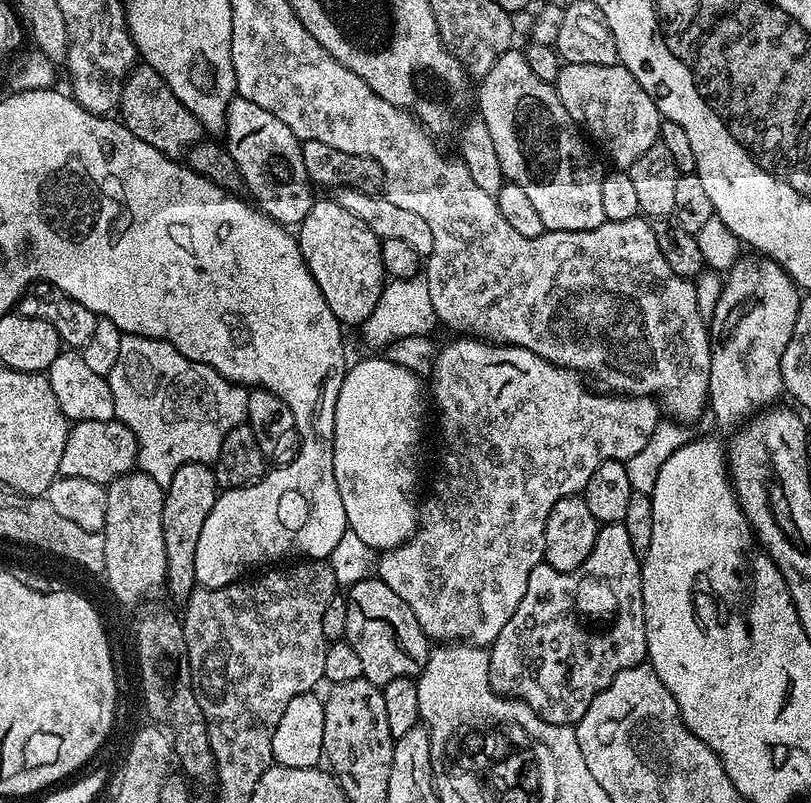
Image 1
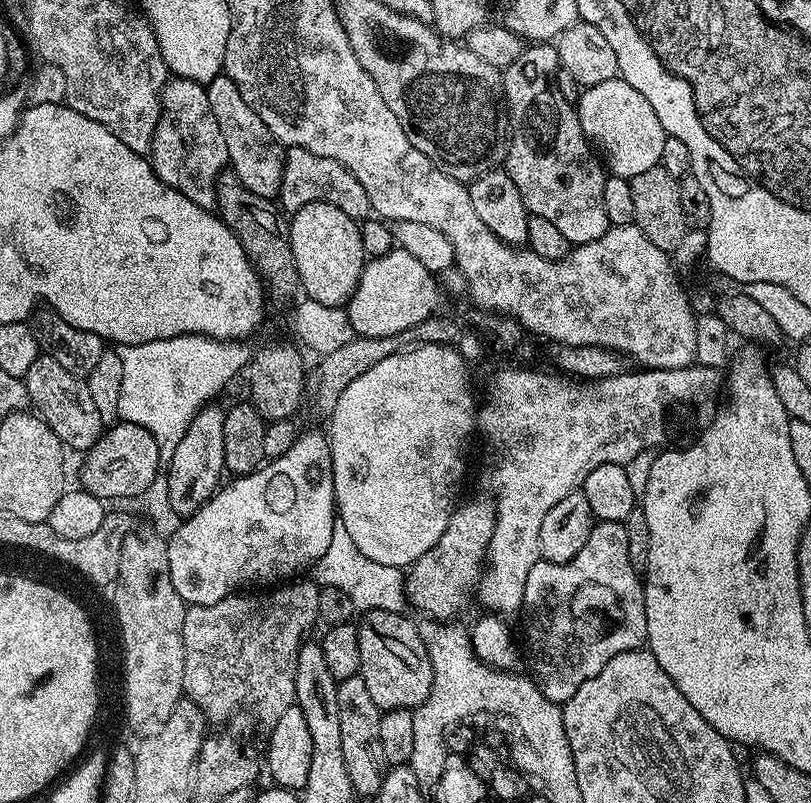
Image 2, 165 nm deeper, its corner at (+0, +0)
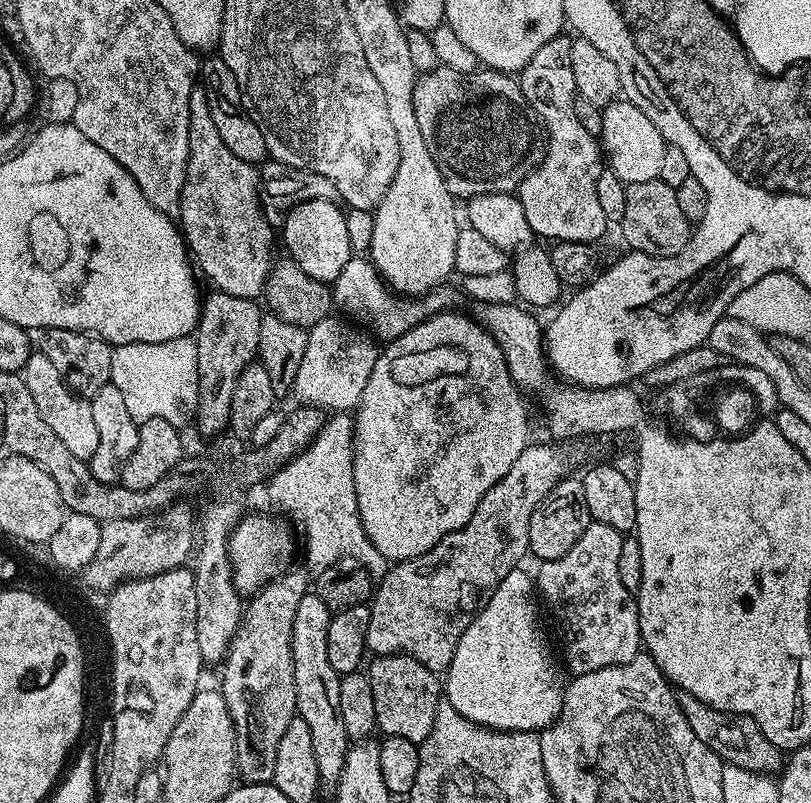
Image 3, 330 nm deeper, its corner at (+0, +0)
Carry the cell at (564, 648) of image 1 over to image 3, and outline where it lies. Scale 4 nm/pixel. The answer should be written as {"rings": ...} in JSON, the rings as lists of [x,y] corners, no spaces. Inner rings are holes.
{"rings":[[[591,523],[588,529],[562,554],[562,558],[543,561],[540,569],[534,572],[534,584],[541,601],[548,603],[556,624],[560,627],[560,636],[564,639],[564,660],[572,671],[573,677],[602,670],[611,664],[625,664],[641,655],[640,619],[636,609],[636,597],[622,586],[622,577],[618,575],[618,557],[622,550],[624,536],[614,526]]]}

